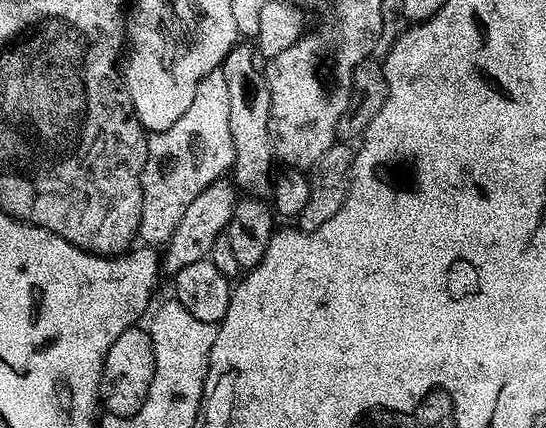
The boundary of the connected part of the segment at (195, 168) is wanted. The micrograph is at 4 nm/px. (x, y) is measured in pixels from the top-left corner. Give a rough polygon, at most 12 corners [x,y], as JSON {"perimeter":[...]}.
{"perimeter":[[206,75],[148,138],[139,240],[163,247],[231,170],[230,87]]}

